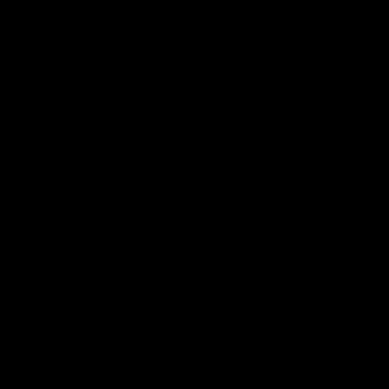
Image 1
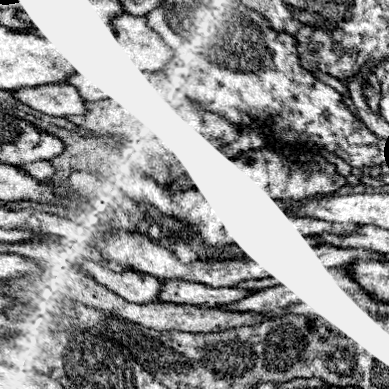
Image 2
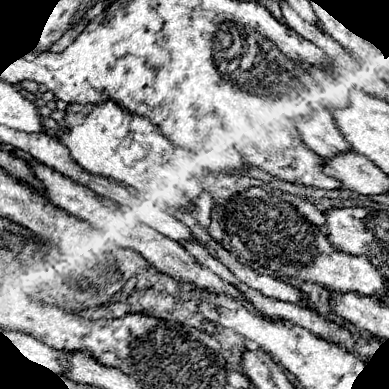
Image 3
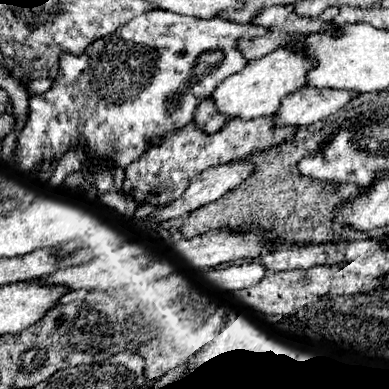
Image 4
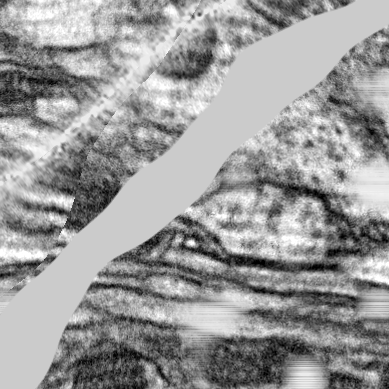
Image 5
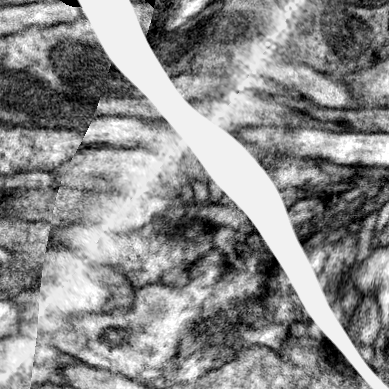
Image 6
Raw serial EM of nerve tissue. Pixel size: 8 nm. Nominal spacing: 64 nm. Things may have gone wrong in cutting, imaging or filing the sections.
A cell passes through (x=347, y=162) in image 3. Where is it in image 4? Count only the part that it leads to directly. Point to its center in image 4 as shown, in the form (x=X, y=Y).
(x=308, y=106)

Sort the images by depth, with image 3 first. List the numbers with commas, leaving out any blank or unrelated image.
3, 5, 2, 4, 6

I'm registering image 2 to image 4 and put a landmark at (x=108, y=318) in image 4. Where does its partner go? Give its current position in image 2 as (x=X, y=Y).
(x=268, y=339)

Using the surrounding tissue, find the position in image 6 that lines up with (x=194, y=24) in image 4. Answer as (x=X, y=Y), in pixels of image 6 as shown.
(x=131, y=375)

